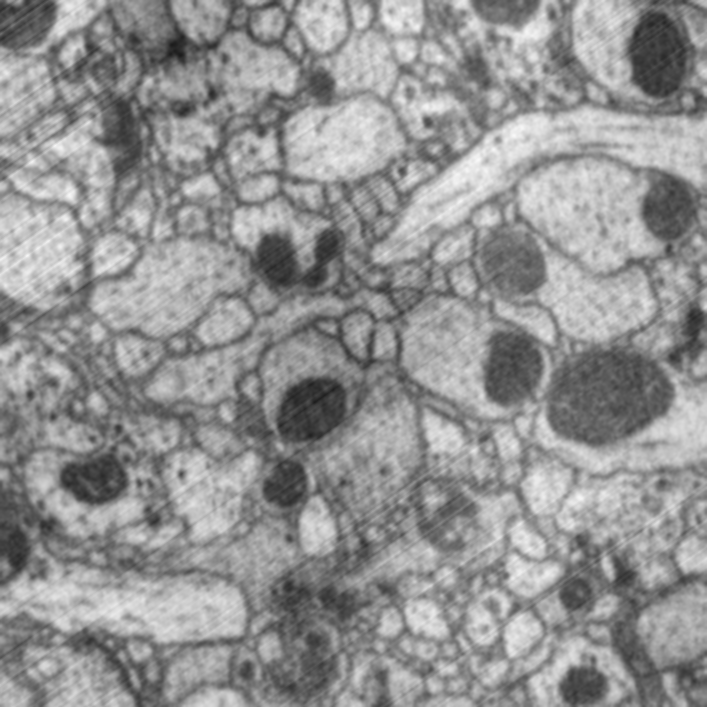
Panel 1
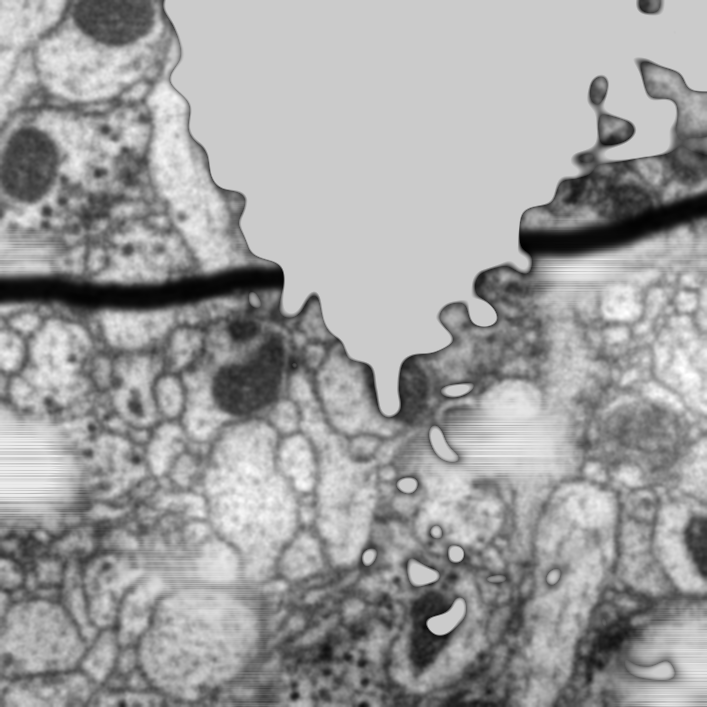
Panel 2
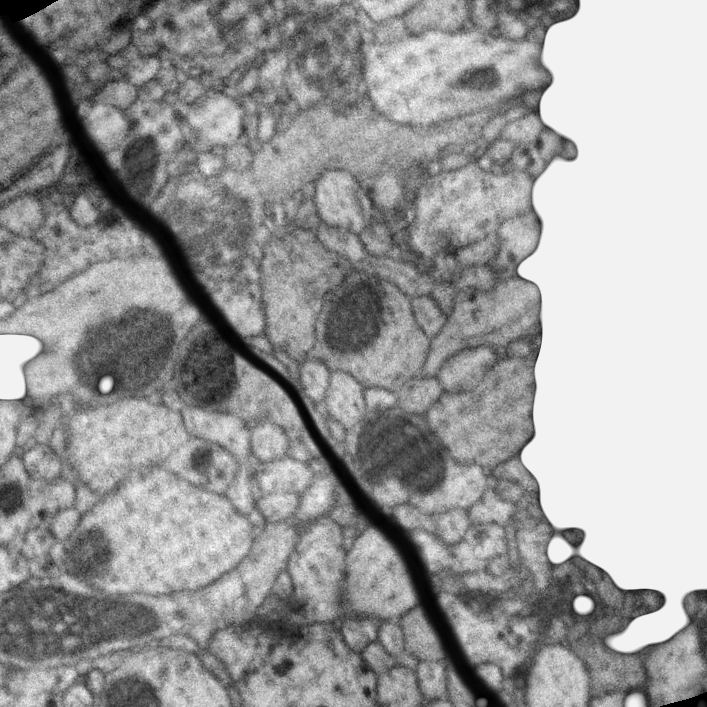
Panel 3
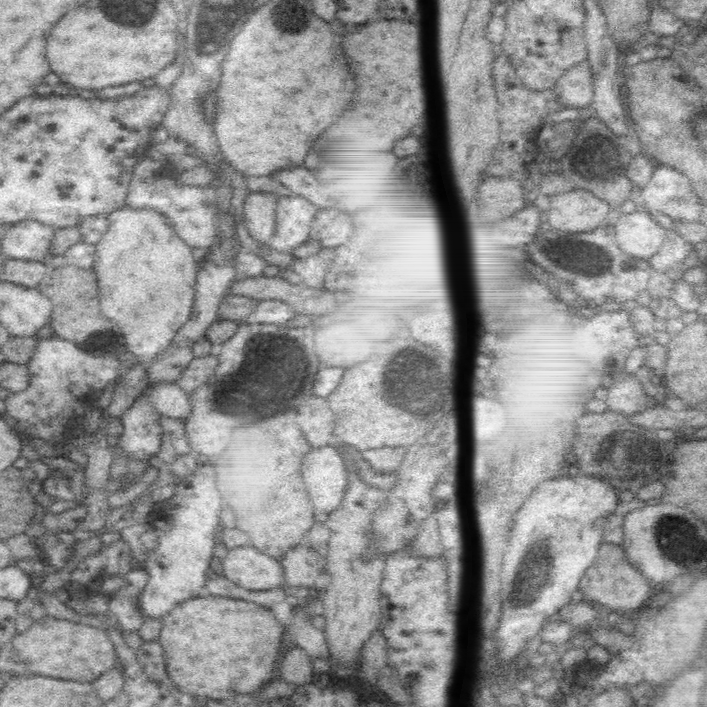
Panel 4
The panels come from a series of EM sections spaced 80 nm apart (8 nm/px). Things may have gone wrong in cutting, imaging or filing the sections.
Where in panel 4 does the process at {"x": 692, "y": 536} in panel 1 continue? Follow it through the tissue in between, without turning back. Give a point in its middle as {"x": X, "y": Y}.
{"x": 575, "y": 90}

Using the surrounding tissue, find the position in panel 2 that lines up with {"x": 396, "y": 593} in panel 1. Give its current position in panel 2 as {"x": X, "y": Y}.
{"x": 593, "y": 323}

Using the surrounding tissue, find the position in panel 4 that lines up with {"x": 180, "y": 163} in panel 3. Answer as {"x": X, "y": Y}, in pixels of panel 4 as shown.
{"x": 570, "y": 292}

